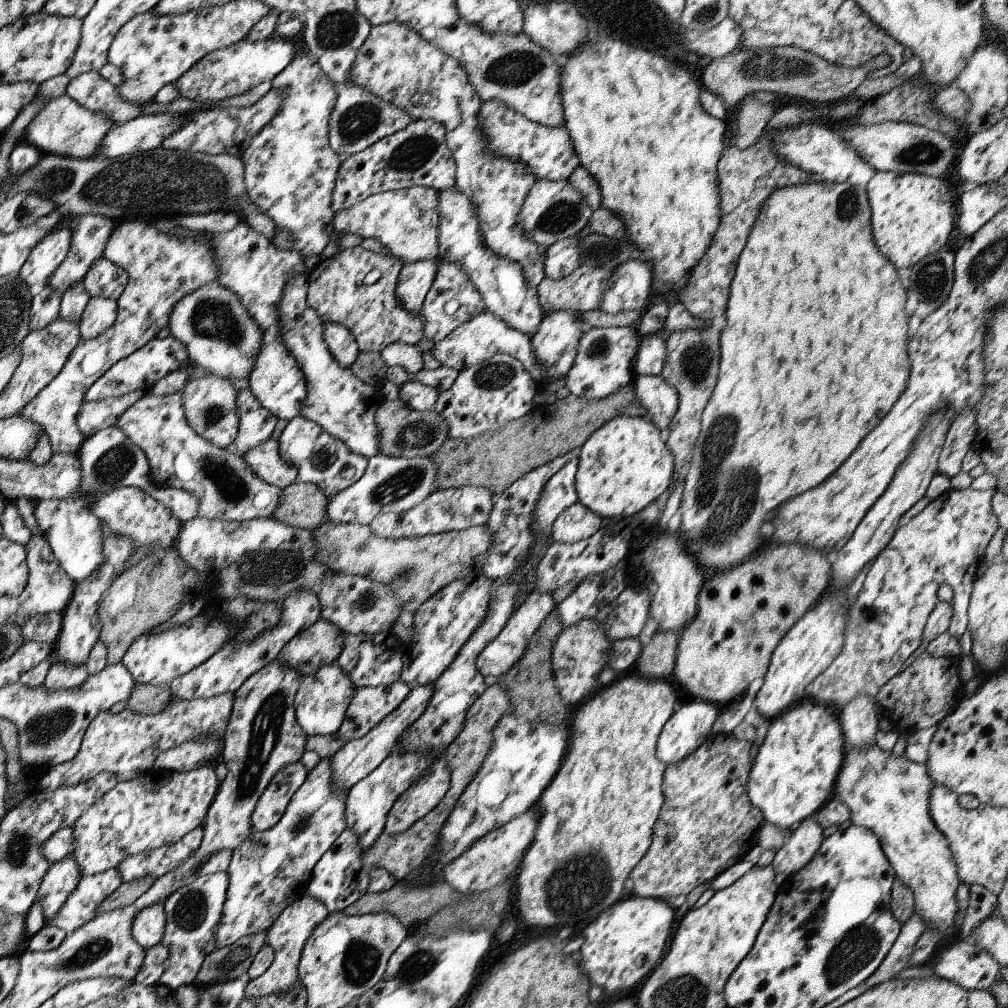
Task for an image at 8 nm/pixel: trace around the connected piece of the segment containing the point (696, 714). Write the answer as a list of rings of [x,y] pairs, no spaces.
[[[689,698],[680,702],[674,714],[666,721],[656,745],[657,757],[667,766],[680,762],[690,756],[703,742],[712,735],[712,726],[721,713],[722,708],[714,703]]]

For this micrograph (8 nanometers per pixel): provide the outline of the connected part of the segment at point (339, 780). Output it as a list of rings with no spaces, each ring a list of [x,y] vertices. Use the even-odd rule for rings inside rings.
[[[422,685],[414,687],[404,702],[397,706],[390,714],[387,714],[368,734],[359,739],[352,739],[342,747],[331,758],[331,767],[333,768],[333,779],[335,787],[341,789],[351,789],[359,780],[366,778],[368,774],[386,760],[391,750],[396,746],[401,734],[426,710],[430,698],[434,694],[434,685]]]

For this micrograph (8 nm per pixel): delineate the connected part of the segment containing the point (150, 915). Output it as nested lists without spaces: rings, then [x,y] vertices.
[[[154,903],[143,908],[132,921],[133,939],[146,950],[161,942],[166,924],[165,904]]]

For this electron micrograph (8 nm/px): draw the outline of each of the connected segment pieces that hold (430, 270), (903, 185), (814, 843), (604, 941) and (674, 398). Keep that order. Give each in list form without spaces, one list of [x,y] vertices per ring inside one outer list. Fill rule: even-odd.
[[[438,258],[403,263],[395,288],[397,300],[413,316],[419,314],[423,300],[436,276]]]
[[[878,171],[864,187],[871,208],[871,225],[873,241],[876,242],[883,257],[894,265],[894,268],[908,268],[920,262],[922,258],[944,248],[950,232],[956,227],[957,193],[950,189],[946,178],[936,178],[920,173],[895,173]]]
[[[805,818],[792,832],[782,848],[777,850],[772,866],[777,874],[787,874],[788,878],[798,873],[818,852],[824,837],[818,822]]]
[[[644,897],[619,900],[599,914],[584,930],[586,941],[580,962],[592,986],[601,986],[605,994],[618,994],[646,978],[664,954],[674,918],[675,910],[667,901]]]
[[[660,375],[635,376],[634,386],[636,400],[644,406],[650,420],[665,435],[679,407],[678,391]]]

